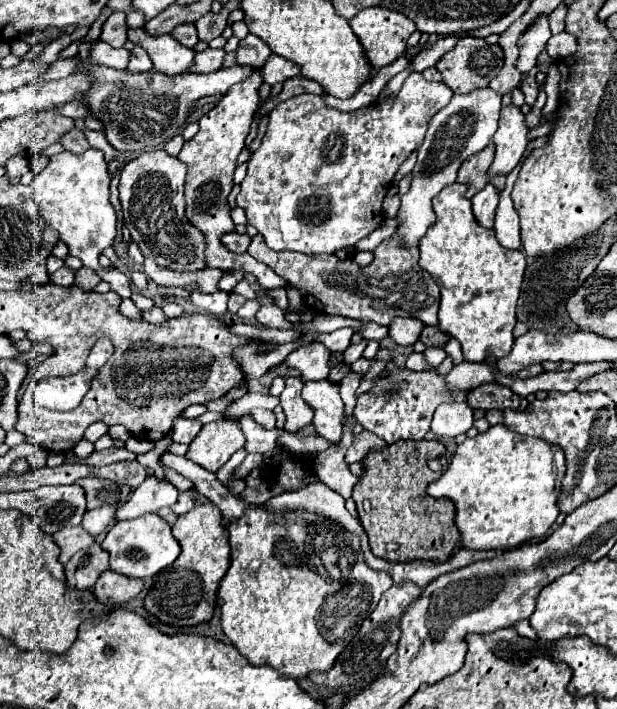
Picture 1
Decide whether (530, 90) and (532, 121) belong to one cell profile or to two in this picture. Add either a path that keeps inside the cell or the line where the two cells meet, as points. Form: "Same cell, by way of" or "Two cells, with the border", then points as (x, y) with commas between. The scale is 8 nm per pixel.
Two cells, with the border (532, 107), (533, 104), (535, 104), (535, 100), (537, 100), (540, 91)

